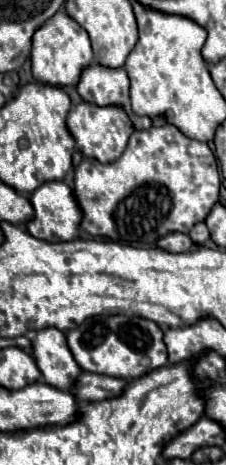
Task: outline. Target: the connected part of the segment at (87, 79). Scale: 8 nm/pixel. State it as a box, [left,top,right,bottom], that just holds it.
[77,63,151,129]

